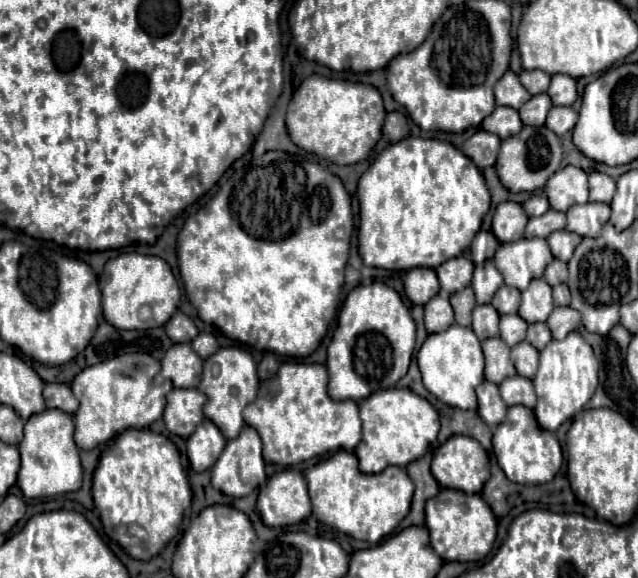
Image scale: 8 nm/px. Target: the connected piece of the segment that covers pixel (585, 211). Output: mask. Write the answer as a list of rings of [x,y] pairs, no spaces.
[[[607,203],[575,205],[567,211],[567,231],[573,231],[581,237],[595,237],[609,221],[609,217],[611,207]]]

